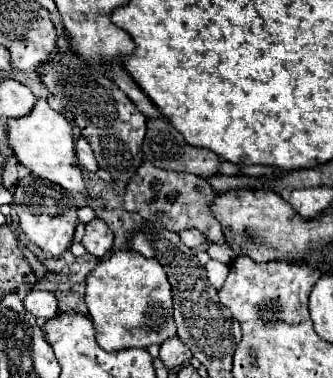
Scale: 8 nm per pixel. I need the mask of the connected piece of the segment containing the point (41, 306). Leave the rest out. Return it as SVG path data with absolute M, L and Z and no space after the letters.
M32 290L26 298L24 298L24 308L36 316L36 318L44 318L50 320L56 314L58 302L56 296L52 292L40 292L40 290Z

